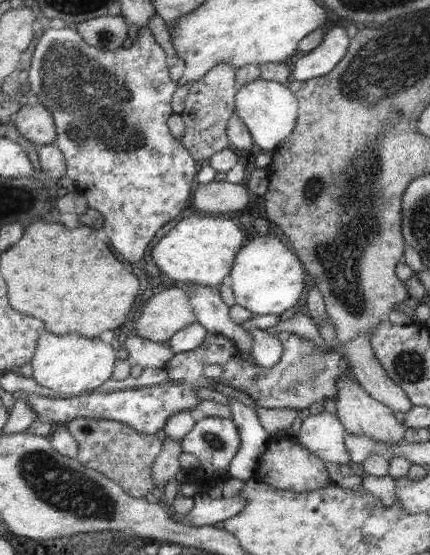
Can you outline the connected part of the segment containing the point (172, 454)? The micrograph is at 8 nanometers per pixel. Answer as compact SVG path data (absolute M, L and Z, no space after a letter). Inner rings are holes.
M165 438L162 445L162 452L153 464L153 484L156 492L162 490L162 487L168 482L174 480L175 474L181 471L179 457L181 456L183 444L181 440L175 442L171 438Z

